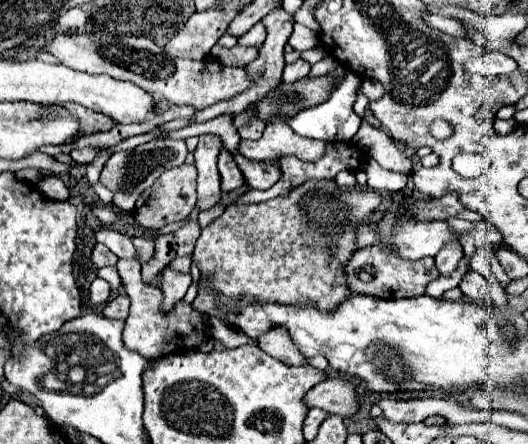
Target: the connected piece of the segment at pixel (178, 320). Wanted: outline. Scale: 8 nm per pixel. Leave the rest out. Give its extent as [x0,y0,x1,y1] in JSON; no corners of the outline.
[116,260,210,358]

